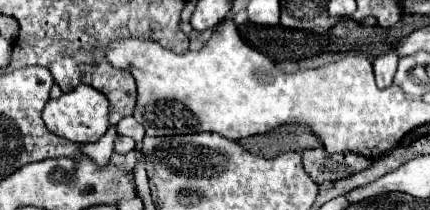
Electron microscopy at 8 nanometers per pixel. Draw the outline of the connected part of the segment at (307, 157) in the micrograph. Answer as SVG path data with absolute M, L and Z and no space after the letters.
M307 149L303 151L303 167L307 175L317 183L325 181L339 181L345 177L351 177L353 173L365 171L371 167L369 159L363 159L357 153L327 153L321 149Z

